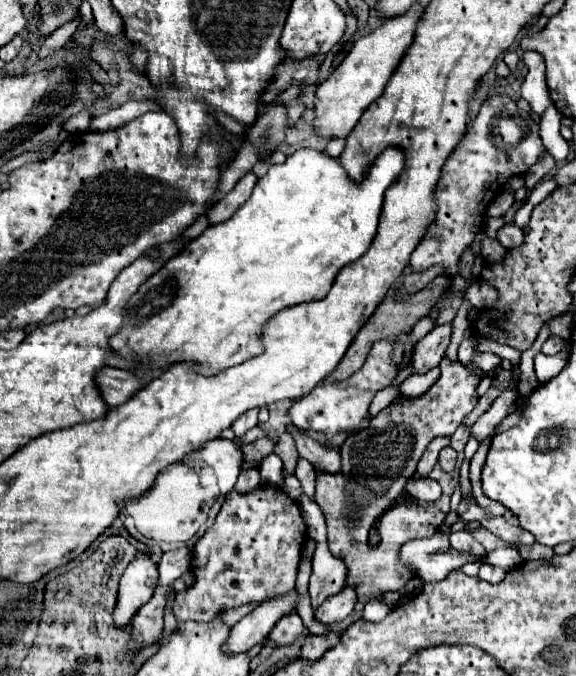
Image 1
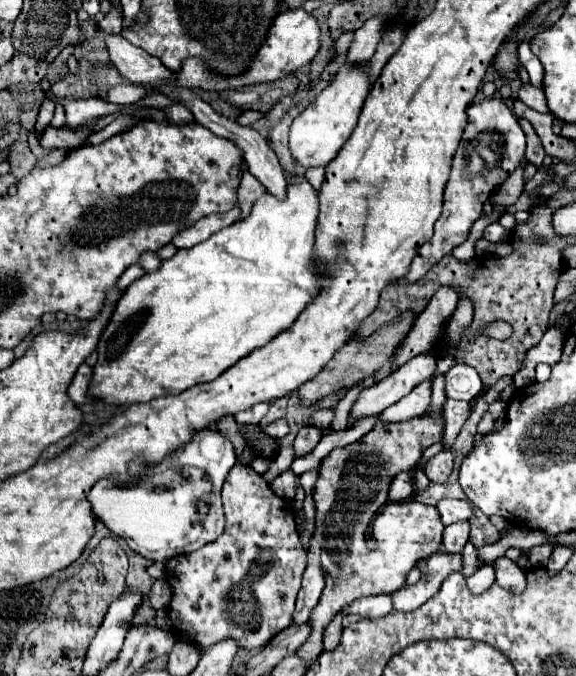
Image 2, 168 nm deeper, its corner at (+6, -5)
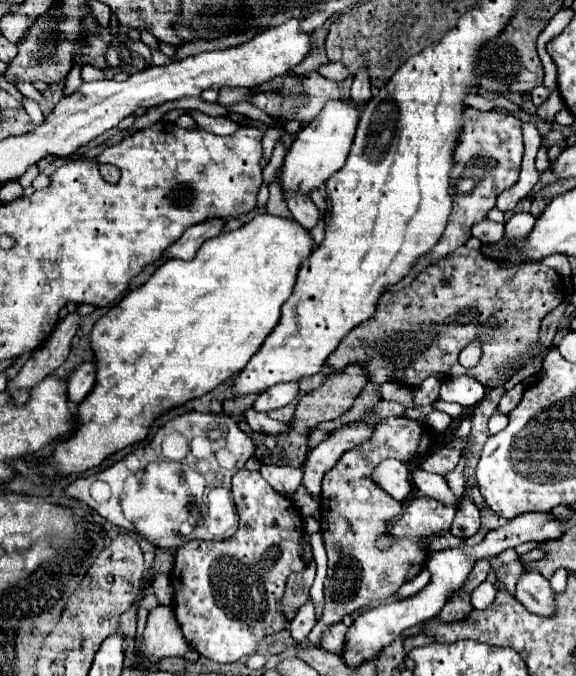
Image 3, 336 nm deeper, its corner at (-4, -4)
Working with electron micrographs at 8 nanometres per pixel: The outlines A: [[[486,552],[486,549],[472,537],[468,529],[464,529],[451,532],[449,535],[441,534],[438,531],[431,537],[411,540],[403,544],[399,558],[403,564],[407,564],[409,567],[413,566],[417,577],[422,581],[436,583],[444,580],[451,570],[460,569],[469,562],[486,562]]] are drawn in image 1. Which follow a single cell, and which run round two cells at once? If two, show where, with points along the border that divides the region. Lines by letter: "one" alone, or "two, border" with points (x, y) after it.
A: two, border (449, 535), (448, 542), (455, 549), (468, 551), (475, 555), (485, 554)

